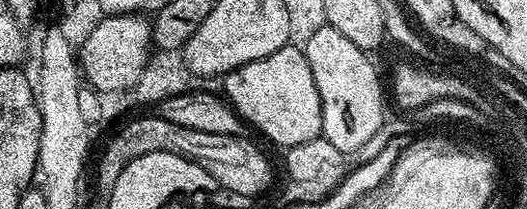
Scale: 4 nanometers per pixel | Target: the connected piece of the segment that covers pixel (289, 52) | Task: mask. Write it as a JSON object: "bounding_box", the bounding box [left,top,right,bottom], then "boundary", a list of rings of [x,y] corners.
{"bounding_box":[223,42,322,149],"boundary":[[[292,42],[265,58],[230,72],[224,77],[223,84],[224,95],[233,105],[234,112],[246,125],[253,127],[254,124],[267,139],[282,144],[282,149],[311,142],[322,135],[321,103],[315,77],[311,75],[311,66],[304,51]]]}

